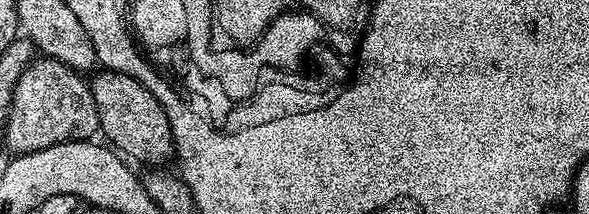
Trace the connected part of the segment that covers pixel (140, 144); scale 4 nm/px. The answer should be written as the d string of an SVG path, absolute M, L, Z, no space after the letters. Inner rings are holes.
M100 70L91 77L90 87L94 94L94 106L98 106L100 132L117 153L123 154L129 161L152 164L148 166L164 166L168 159L173 159L176 143L170 130L170 118L166 118L162 102L158 102L158 98L154 98L142 82L121 72Z

